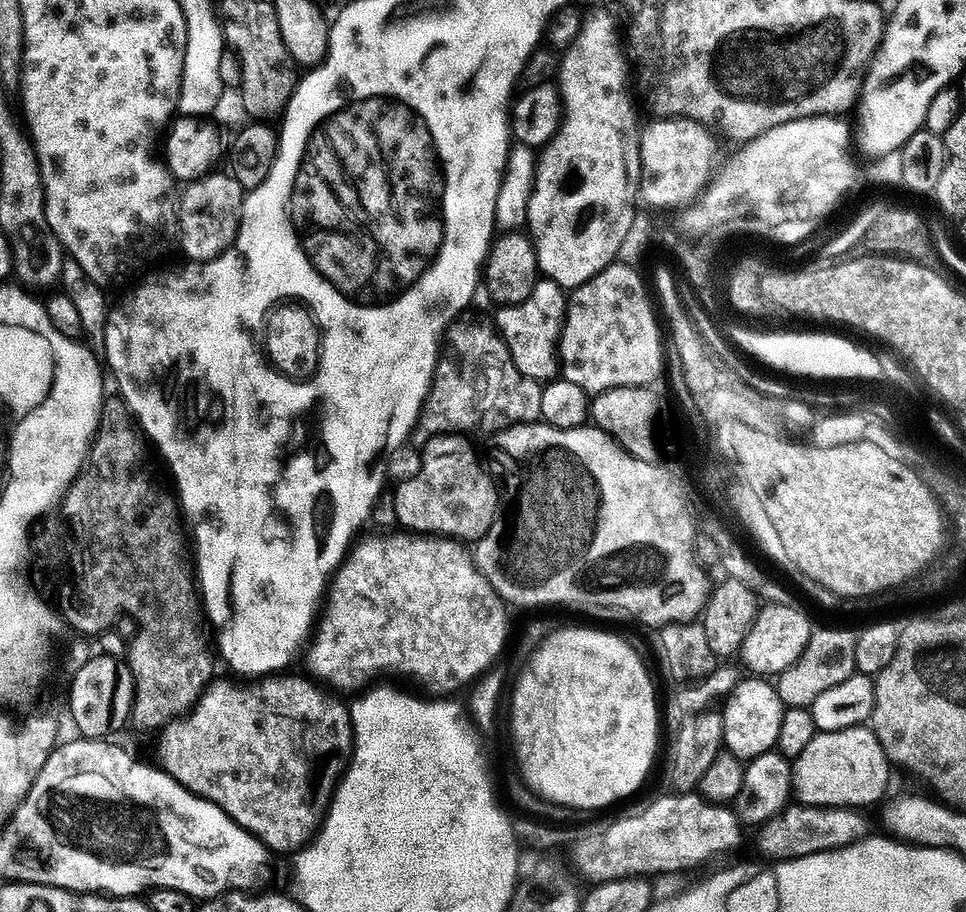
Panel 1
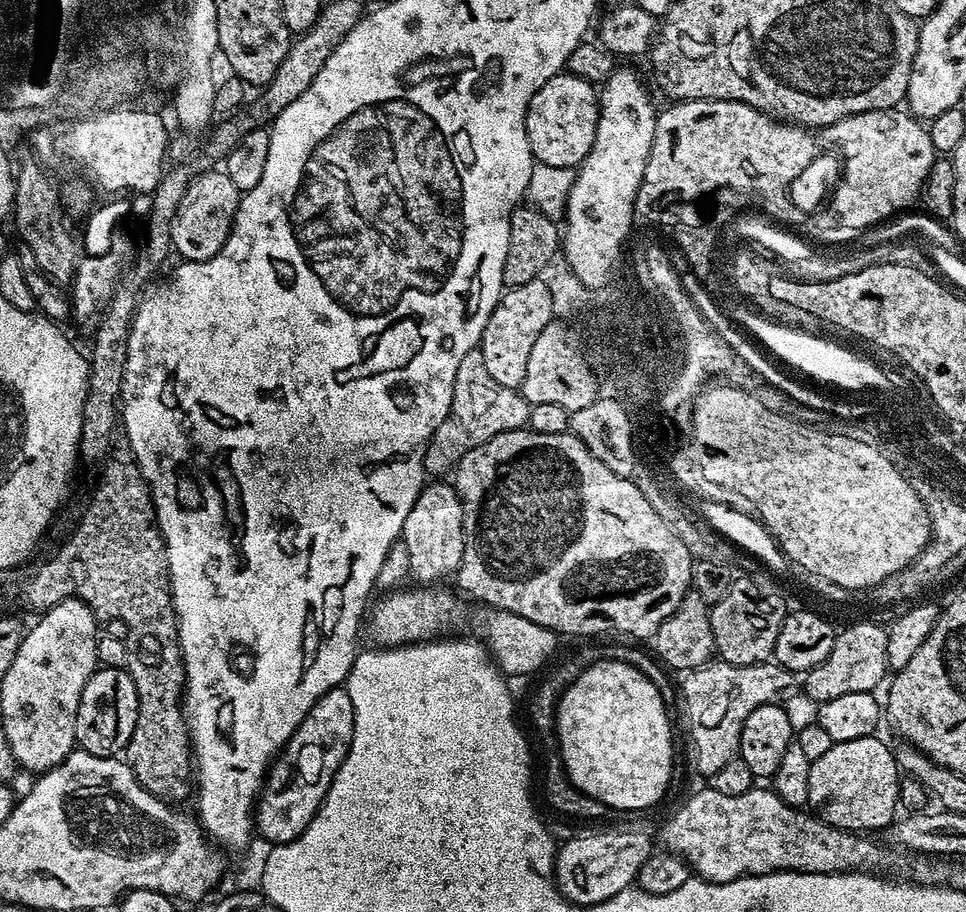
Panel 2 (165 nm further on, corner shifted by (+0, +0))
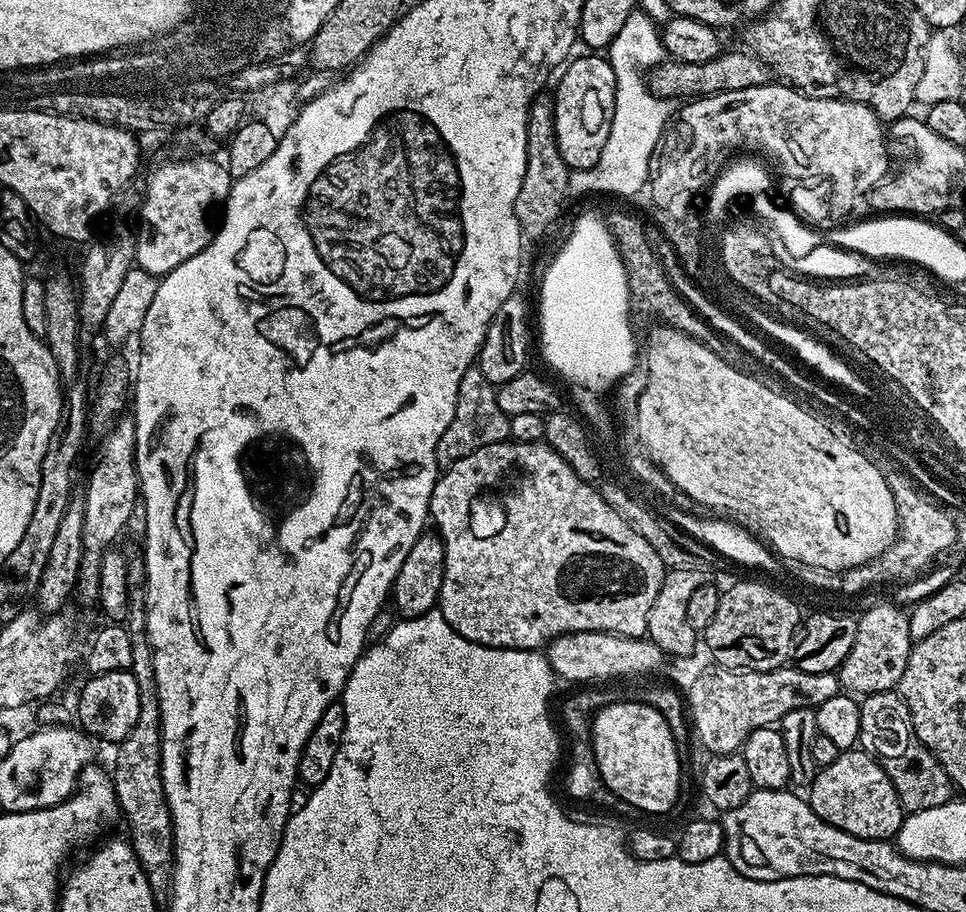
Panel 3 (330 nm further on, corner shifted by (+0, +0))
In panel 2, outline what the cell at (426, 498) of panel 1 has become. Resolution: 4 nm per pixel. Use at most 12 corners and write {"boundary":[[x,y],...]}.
{"boundary":[[425,483],[400,531],[411,579],[460,567],[466,508],[451,483]]}

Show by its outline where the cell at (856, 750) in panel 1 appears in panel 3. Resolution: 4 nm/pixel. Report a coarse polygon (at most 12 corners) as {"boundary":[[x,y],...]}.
{"boundary":[[863,750],[819,769],[806,799],[858,838],[891,841],[906,815]]}

